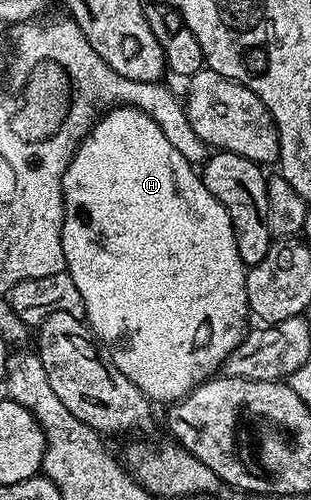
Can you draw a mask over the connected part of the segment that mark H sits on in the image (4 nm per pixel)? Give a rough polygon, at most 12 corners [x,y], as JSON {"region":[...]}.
{"region":[[139,107],[62,178],[64,270],[169,405],[252,319],[232,221]]}

